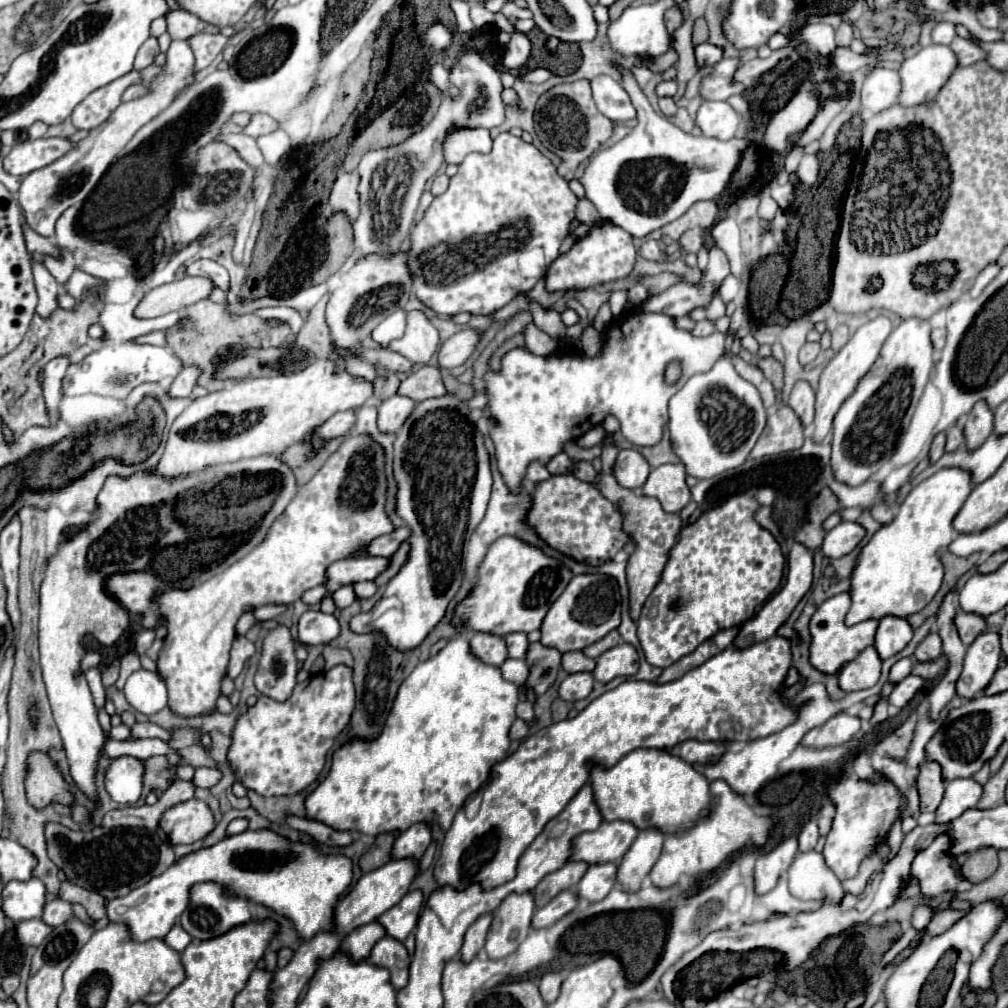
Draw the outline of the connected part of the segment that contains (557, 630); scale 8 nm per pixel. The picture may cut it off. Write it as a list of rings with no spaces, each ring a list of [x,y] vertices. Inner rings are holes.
[[[600,573],[576,575],[566,585],[562,595],[550,605],[542,627],[540,627],[540,643],[544,647],[558,649],[560,653],[582,651],[588,645],[600,641],[606,633],[620,625],[620,593],[618,585],[612,577]]]

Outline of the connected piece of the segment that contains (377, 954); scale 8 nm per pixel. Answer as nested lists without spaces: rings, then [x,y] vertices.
[[[382,937],[370,957],[368,957],[368,963],[376,965],[376,967],[384,967],[390,971],[390,981],[394,985],[396,991],[404,989],[408,985],[408,965],[410,965],[410,957],[404,949],[404,945],[392,937]]]

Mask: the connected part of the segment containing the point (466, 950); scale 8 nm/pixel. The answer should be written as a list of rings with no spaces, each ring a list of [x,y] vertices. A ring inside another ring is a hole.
[[[482,915],[476,923],[472,923],[464,935],[464,945],[460,949],[460,959],[464,963],[472,961],[478,951],[484,947],[484,941],[486,941],[486,933],[488,933],[488,927],[490,927],[490,921],[492,921],[492,915]]]

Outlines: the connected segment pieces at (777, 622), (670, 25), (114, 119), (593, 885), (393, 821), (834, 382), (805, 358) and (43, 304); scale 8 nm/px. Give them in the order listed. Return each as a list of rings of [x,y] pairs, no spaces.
[[[794,543],[790,547],[790,553],[788,553],[788,577],[786,577],[786,585],[774,597],[770,597],[770,601],[756,613],[756,617],[748,619],[738,629],[738,635],[736,635],[736,639],[734,639],[732,645],[736,649],[746,649],[746,647],[750,647],[754,643],[762,643],[762,641],[770,639],[772,635],[776,635],[778,627],[790,617],[790,613],[794,611],[794,607],[798,605],[798,601],[810,589],[810,585],[812,585],[812,553],[802,543]]]
[[[676,7],[668,9],[668,11],[664,13],[664,23],[666,23],[668,35],[672,35],[672,33],[682,25],[682,15],[680,15],[680,11],[678,11]]]
[[[172,41],[170,49],[166,51],[166,57],[168,57],[166,67],[162,69],[162,75],[158,75],[154,79],[146,97],[122,103],[102,125],[92,129],[90,135],[78,143],[78,147],[70,149],[62,159],[38,169],[38,171],[32,171],[30,175],[24,177],[20,191],[18,191],[18,201],[20,201],[20,207],[24,209],[28,225],[38,235],[42,235],[42,237],[54,235],[54,223],[62,215],[62,211],[72,207],[76,201],[86,199],[92,193],[92,189],[96,187],[96,183],[100,181],[100,177],[104,175],[104,171],[110,167],[112,159],[116,159],[116,155],[132,139],[132,135],[142,125],[150,123],[158,113],[162,113],[174,101],[174,97],[186,85],[192,83],[194,53],[192,53],[188,41]]]
[[[616,863],[590,865],[586,875],[580,879],[576,895],[588,903],[602,901],[616,883]]]
[[[464,637],[448,641],[438,655],[418,663],[402,681],[380,735],[370,741],[354,739],[334,755],[326,779],[304,799],[306,817],[336,831],[360,831],[364,835],[400,833],[414,823],[436,823],[448,831],[462,803],[488,779],[490,767],[508,755],[508,731],[516,721],[516,703],[518,685],[506,681],[500,667],[476,659]]]
[[[882,315],[864,323],[822,371],[820,385],[816,391],[816,417],[814,417],[814,441],[816,443],[822,443],[824,437],[830,433],[832,419],[834,419],[838,407],[844,403],[844,399],[850,395],[850,391],[854,391],[858,379],[862,379],[862,375],[866,375],[866,371],[872,367],[872,363],[878,357],[878,351],[880,351],[882,343],[886,341],[886,337],[890,335],[890,331],[892,331],[892,321]]]
[[[804,343],[804,347],[798,353],[798,359],[802,365],[810,365],[820,353],[820,343]]]
[[[40,259],[32,261],[34,269],[34,281],[36,281],[36,291],[38,291],[38,307],[36,313],[42,319],[50,319],[54,311],[58,309],[58,295],[60,295],[60,285],[54,281],[54,277],[48,273],[44,263]]]

